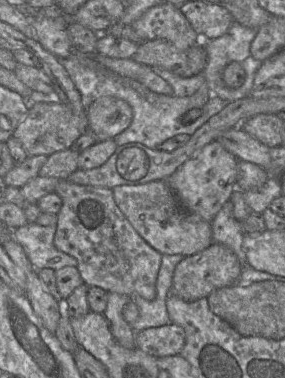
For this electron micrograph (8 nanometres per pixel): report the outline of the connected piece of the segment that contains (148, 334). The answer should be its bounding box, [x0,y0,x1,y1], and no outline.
[135,323,185,358]

